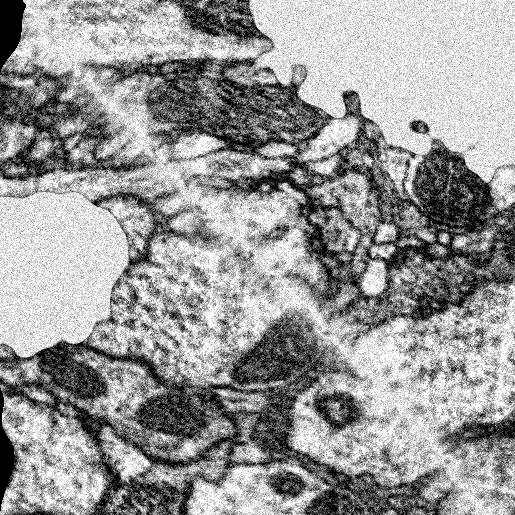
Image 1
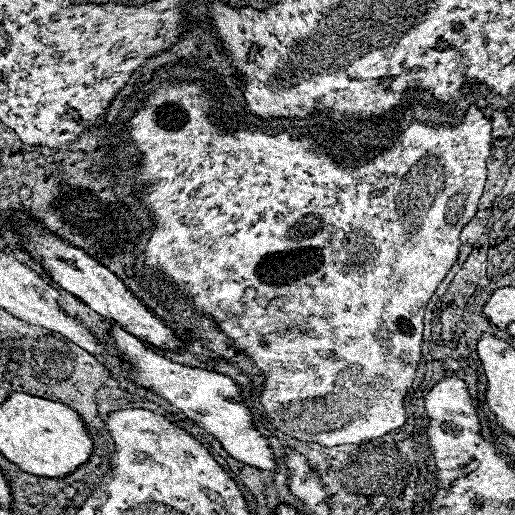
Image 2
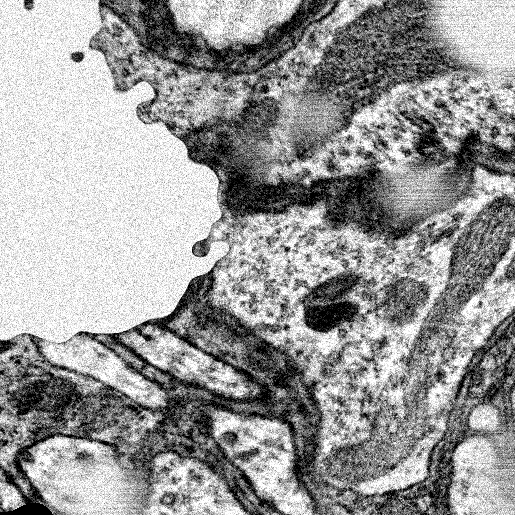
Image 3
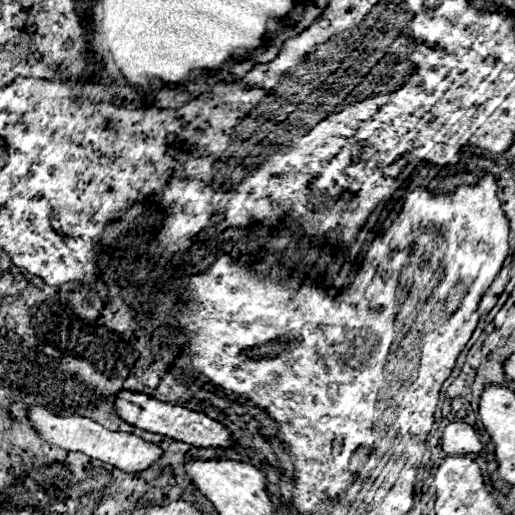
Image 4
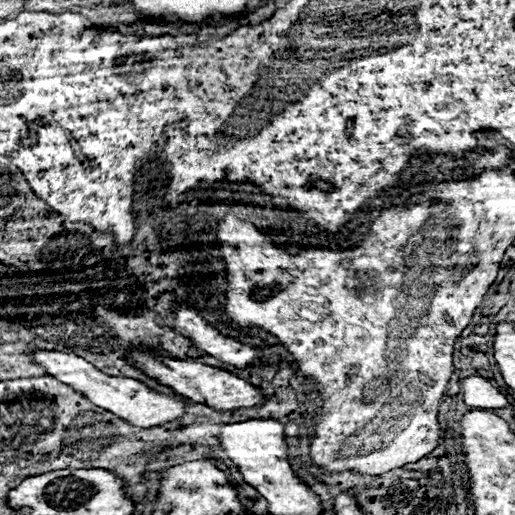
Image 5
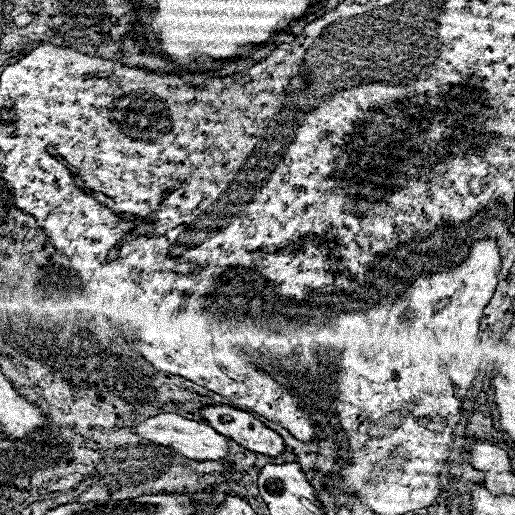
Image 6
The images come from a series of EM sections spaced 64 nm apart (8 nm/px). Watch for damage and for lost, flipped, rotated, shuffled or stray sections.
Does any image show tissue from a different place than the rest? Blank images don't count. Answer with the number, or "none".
1

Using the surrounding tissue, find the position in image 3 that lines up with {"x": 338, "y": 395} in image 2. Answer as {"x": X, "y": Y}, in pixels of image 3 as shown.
{"x": 369, "y": 444}

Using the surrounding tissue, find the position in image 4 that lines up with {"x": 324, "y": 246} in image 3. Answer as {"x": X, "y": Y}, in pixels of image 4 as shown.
{"x": 265, "y": 290}

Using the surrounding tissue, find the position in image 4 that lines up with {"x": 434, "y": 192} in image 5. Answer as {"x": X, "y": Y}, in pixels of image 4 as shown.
{"x": 421, "y": 221}

